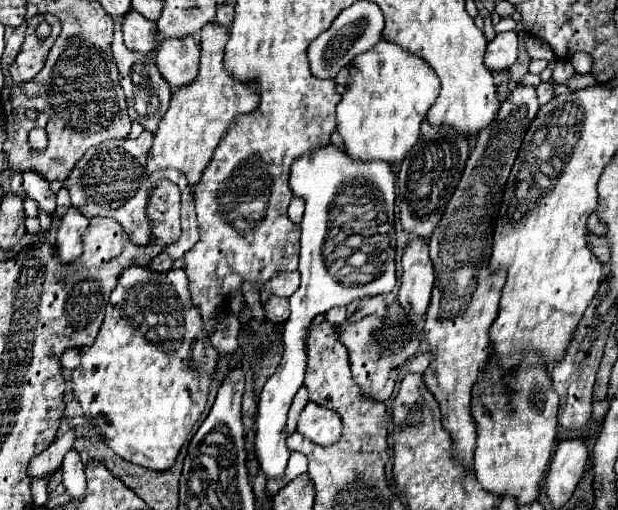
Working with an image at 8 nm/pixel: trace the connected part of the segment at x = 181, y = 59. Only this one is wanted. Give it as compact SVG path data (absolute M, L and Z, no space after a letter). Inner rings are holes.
M196 37L166 39L156 53L156 65L172 89L192 83L198 75L200 43Z

